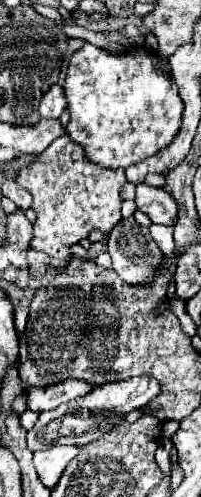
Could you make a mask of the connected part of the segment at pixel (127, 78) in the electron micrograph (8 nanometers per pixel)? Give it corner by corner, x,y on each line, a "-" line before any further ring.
85,44
71,56
67,78
63,84
67,108
71,112
67,132
75,142
79,142
85,148
87,158
97,162
99,166
127,168
131,164
137,164
169,146
175,134
179,132
183,102
177,94
175,82
169,78
167,72
157,68
155,60
159,60
159,54
153,52
149,46
131,46
121,54
109,54
103,48

